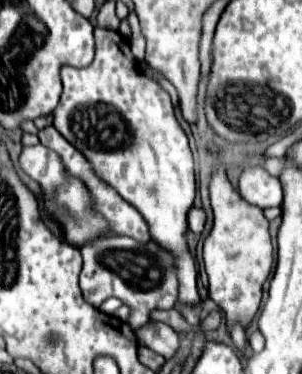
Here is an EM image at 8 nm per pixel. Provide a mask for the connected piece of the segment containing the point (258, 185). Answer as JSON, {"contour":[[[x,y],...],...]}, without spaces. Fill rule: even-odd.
{"contour":[[[251,167],[241,173],[239,193],[247,203],[257,205],[261,209],[279,207],[281,199],[283,199],[279,179],[259,167]]]}

